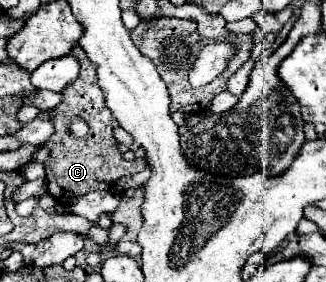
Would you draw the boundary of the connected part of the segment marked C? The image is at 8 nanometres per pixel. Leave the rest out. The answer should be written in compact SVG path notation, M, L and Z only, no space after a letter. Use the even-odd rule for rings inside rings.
M75 45L73 47L73 57L81 63L79 77L73 85L69 85L63 91L63 103L53 109L53 123L55 123L55 135L37 149L33 155L33 161L37 159L39 163L45 165L47 169L48 192L61 205L67 205L70 200L77 199L89 191L101 191L109 189L115 181L119 181L125 175L139 173L147 167L147 161L125 161L121 153L115 147L115 137L113 137L113 127L111 127L111 115L109 109L105 107L105 97L101 95L101 87L97 87L97 71L93 63L89 63L85 51ZM79 117L89 125L89 135L83 139L77 139L69 133L71 119Z

